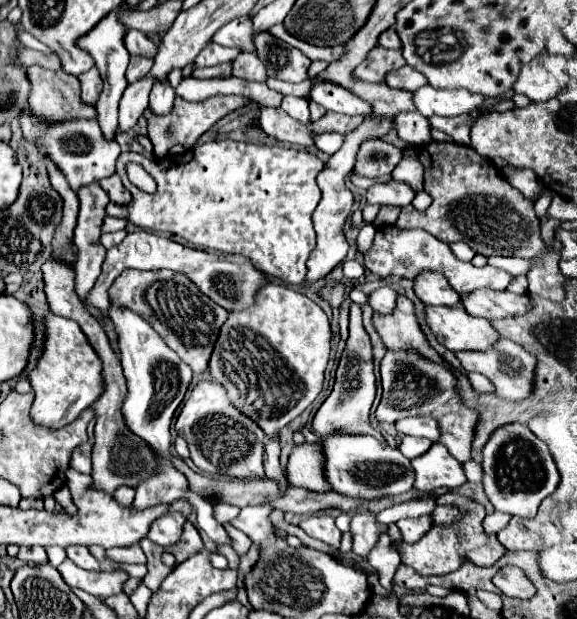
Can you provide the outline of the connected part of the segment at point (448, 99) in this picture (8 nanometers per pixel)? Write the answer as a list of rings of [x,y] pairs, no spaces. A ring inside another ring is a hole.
[[[423,85],[421,89],[417,89],[413,93],[415,109],[427,119],[433,115],[455,117],[455,115],[471,113],[473,109],[481,109],[483,101],[485,99],[481,95],[473,95],[465,89],[439,91],[439,89],[433,89],[429,85]]]

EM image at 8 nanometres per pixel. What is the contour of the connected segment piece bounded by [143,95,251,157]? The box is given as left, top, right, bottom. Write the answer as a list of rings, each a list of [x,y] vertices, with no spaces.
[[[215,95],[215,97],[209,97],[205,101],[199,101],[199,103],[175,97],[173,109],[167,115],[155,115],[151,109],[145,109],[143,115],[147,119],[147,133],[149,133],[149,139],[153,143],[155,157],[167,157],[169,149],[173,145],[177,145],[177,143],[181,143],[185,147],[193,147],[195,141],[207,129],[211,129],[219,119],[223,119],[225,115],[229,115],[229,113],[245,107],[247,103],[251,103],[251,101],[247,97],[239,97],[239,95]]]

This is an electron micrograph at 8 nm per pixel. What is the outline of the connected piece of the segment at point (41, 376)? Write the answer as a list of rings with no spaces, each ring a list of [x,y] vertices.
[[[47,313],[43,319],[45,325],[45,343],[43,351],[29,373],[29,383],[35,393],[35,401],[31,407],[31,417],[39,425],[59,429],[69,421],[77,419],[83,409],[91,407],[103,389],[101,381],[101,361],[93,353],[79,325],[67,317],[59,317],[55,313]]]

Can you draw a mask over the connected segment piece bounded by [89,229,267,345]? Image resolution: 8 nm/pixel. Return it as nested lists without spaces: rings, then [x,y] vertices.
[[[135,231],[129,233],[119,245],[111,247],[107,251],[105,263],[103,263],[103,271],[101,277],[97,279],[97,285],[93,287],[93,293],[89,293],[89,303],[97,305],[97,309],[101,309],[105,313],[105,333],[111,339],[111,345],[115,345],[117,335],[113,333],[113,325],[109,325],[109,317],[107,317],[107,307],[109,301],[103,299],[103,295],[109,291],[109,287],[113,285],[113,281],[121,275],[123,269],[138,270],[155,270],[155,269],[171,269],[177,273],[183,273],[185,277],[189,277],[207,297],[211,297],[215,303],[219,303],[221,307],[225,307],[227,311],[241,311],[247,309],[249,305],[253,305],[253,295],[255,291],[267,283],[265,275],[261,271],[257,271],[245,257],[241,255],[227,255],[227,253],[209,253],[209,251],[201,251],[201,249],[191,249],[185,247],[173,239],[167,237],[159,237],[159,235],[151,235],[151,243],[149,243],[149,231]]]

